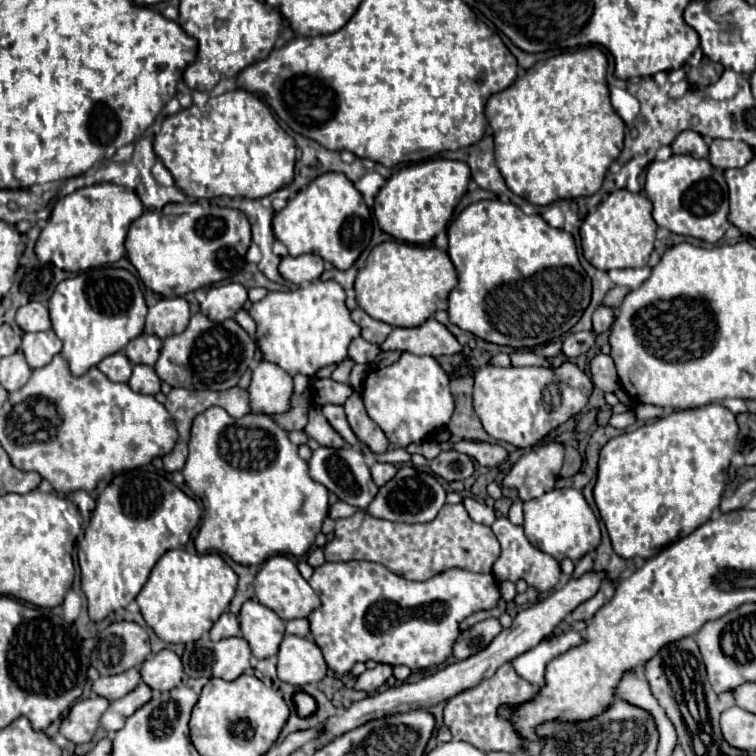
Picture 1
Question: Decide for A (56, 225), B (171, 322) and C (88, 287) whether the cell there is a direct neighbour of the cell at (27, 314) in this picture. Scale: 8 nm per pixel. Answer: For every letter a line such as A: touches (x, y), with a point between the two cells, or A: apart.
A: apart
B: apart
C: touches (49, 315)

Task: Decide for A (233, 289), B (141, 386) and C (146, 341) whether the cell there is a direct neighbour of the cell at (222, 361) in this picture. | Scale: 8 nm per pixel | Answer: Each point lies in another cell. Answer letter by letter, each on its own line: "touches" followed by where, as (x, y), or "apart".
A: touches (213, 319)
B: touches (156, 373)
C: touches (160, 353)

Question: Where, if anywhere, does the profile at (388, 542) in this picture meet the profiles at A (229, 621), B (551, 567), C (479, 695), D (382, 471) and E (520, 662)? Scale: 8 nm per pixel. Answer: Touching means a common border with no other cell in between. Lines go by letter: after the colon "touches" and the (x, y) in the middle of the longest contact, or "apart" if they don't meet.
A: apart
B: touches (499, 548)
C: apart
D: apart
E: apart

